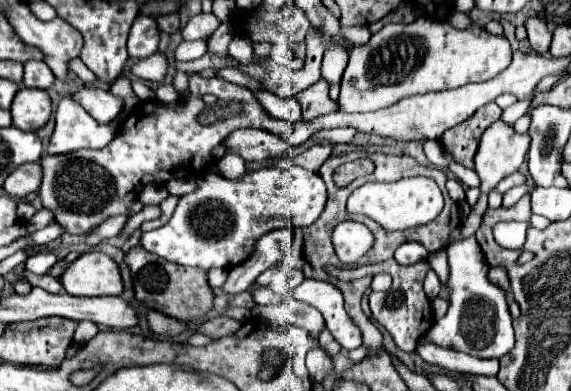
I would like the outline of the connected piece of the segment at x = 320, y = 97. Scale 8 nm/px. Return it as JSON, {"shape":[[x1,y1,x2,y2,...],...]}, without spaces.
{"shape":[[318,80,316,84,308,86,306,90,302,90,296,100,302,104,302,116,304,120,312,120,314,116,322,116,322,114,332,114,338,112,338,102,334,102,328,96,328,82,326,80]]}

